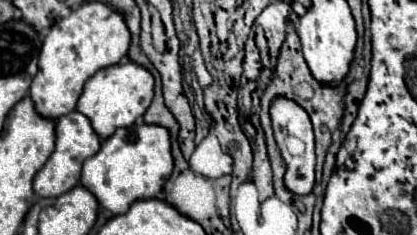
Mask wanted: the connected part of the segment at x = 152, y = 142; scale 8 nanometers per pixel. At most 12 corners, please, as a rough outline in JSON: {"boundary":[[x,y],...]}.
{"boundary":[[137,119],[85,159],[81,185],[113,215],[155,199],[169,131]]}

